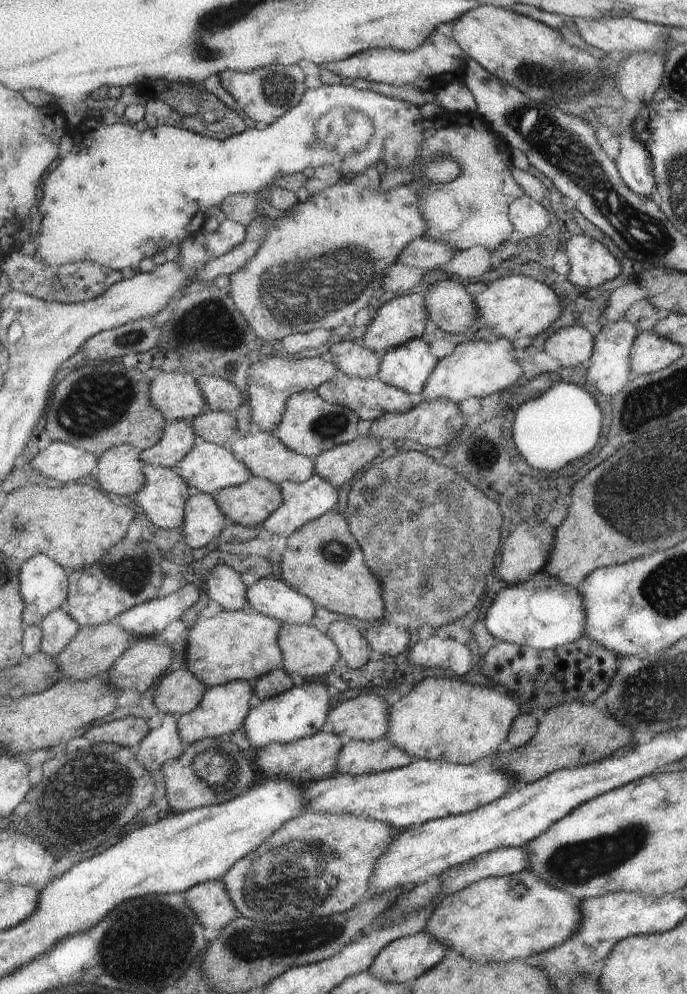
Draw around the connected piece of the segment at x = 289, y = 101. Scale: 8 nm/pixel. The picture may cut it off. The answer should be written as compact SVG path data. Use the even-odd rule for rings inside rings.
M269 65L246 73L225 71L219 78L223 88L235 98L241 113L267 125L276 123L286 112L295 108L309 90L306 75L298 65Z

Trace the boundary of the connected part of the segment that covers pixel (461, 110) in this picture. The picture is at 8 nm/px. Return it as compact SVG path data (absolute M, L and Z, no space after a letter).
M454 82L435 92L438 98L437 104L444 112L455 112L455 114L469 114L477 112L478 104L471 89L466 83Z

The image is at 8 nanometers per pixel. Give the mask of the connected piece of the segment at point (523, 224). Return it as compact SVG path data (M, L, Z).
M528 195L514 200L510 206L510 219L524 238L537 236L541 232L547 230L547 226L551 224L549 220L549 212L541 206L540 202L535 201Z

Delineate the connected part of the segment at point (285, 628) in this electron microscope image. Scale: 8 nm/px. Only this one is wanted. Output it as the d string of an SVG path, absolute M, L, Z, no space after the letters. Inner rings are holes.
M282 625L279 644L286 658L286 671L305 678L333 672L342 653L338 644L319 628L309 625Z

